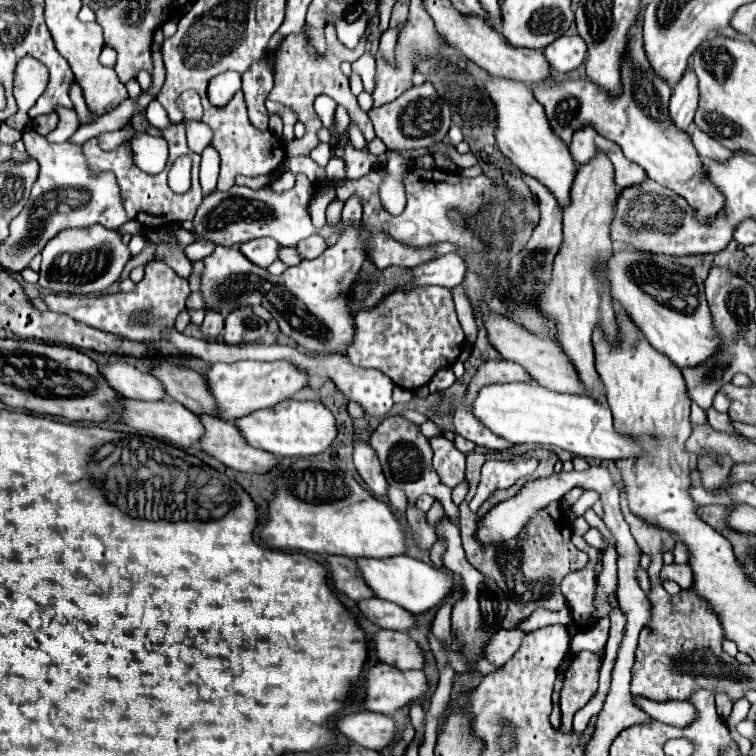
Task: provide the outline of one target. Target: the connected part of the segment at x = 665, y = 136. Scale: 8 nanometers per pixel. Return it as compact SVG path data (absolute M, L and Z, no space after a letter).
M641 17L629 31L629 43L621 63L621 95L611 95L597 83L589 83L589 79L567 79L555 81L547 77L539 83L531 83L531 91L535 99L545 107L545 115L553 133L565 143L571 143L573 131L579 131L591 125L599 135L617 143L625 157L641 165L649 179L677 191L677 195L685 197L687 203L699 211L699 219L707 219L715 215L723 207L721 193L705 179L705 171L701 171L701 159L695 147L689 143L689 135L677 131L669 119L669 95L671 89L661 79L643 49L641 35Z

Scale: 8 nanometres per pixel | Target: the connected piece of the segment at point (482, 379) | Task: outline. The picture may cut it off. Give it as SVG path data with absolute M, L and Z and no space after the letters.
M487 361L477 369L477 375L467 387L467 393L473 395L477 387L483 387L485 383L511 383L511 381L529 381L531 377L525 373L523 367L511 363L511 361Z

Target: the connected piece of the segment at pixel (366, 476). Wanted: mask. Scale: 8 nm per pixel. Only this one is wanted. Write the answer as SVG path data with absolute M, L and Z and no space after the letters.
M355 443L353 463L357 467L357 473L361 475L361 479L369 487L369 491L379 499L387 499L387 487L389 487L387 479L381 471L375 451L367 443Z

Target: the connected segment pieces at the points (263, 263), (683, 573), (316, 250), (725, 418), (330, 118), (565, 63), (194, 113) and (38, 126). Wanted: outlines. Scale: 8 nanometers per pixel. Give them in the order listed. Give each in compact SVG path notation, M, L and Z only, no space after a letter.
M253 239L249 243L241 245L241 251L245 257L249 257L259 267L269 267L273 261L279 259L281 245L275 239Z
M670 564L663 565L659 580L663 583L666 579L675 581L682 590L687 590L691 587L692 573L687 564Z
M311 235L309 239L301 241L297 245L297 249L301 251L301 257L303 259L317 259L319 255L323 255L323 251L327 249L327 243L319 237L319 235Z
M707 409L707 423L719 431L719 433L729 433L729 435L739 435L737 429L731 425L731 419L727 413L719 413L717 409Z
M319 95L315 99L315 111L329 131L335 131L335 107L337 107L337 103L333 99L329 99L327 95Z
M563 35L557 41L553 41L551 45L547 45L545 49L541 49L541 53L545 55L545 59L553 71L567 73L571 69L577 69L585 61L587 47L579 35L575 35L575 37Z
M185 91L179 97L179 107L185 113L185 119L201 119L203 107L199 101L199 95L195 91Z
M49 113L49 115L39 115L33 119L33 129L41 135L47 135L51 133L55 127L57 127L59 119L57 119L57 113Z

